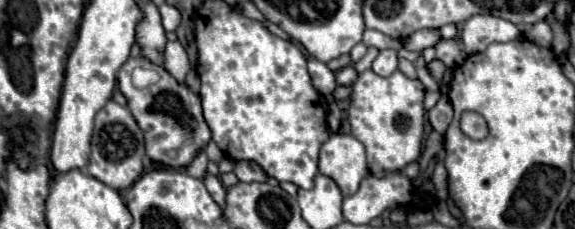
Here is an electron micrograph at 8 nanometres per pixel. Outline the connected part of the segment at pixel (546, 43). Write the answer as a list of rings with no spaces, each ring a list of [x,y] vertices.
[[[541,21],[541,23],[535,23],[529,31],[527,31],[527,35],[525,35],[529,41],[533,41],[533,43],[537,43],[539,47],[551,47],[551,41],[553,41],[553,33],[551,33],[551,29],[549,29],[549,25],[545,23],[545,21]]]

